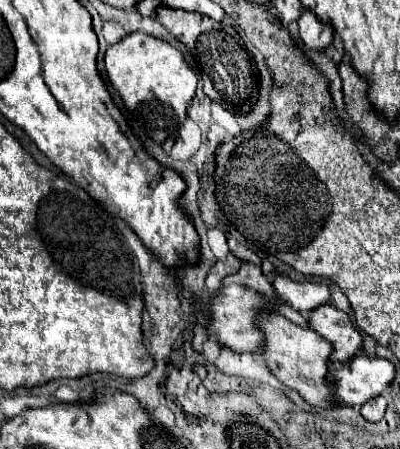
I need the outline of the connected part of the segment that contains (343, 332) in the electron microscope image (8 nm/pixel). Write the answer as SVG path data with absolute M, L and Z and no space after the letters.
M327 303L319 309L313 309L309 327L335 347L331 355L331 365L345 365L363 349L361 333L353 327L349 315L335 305Z

